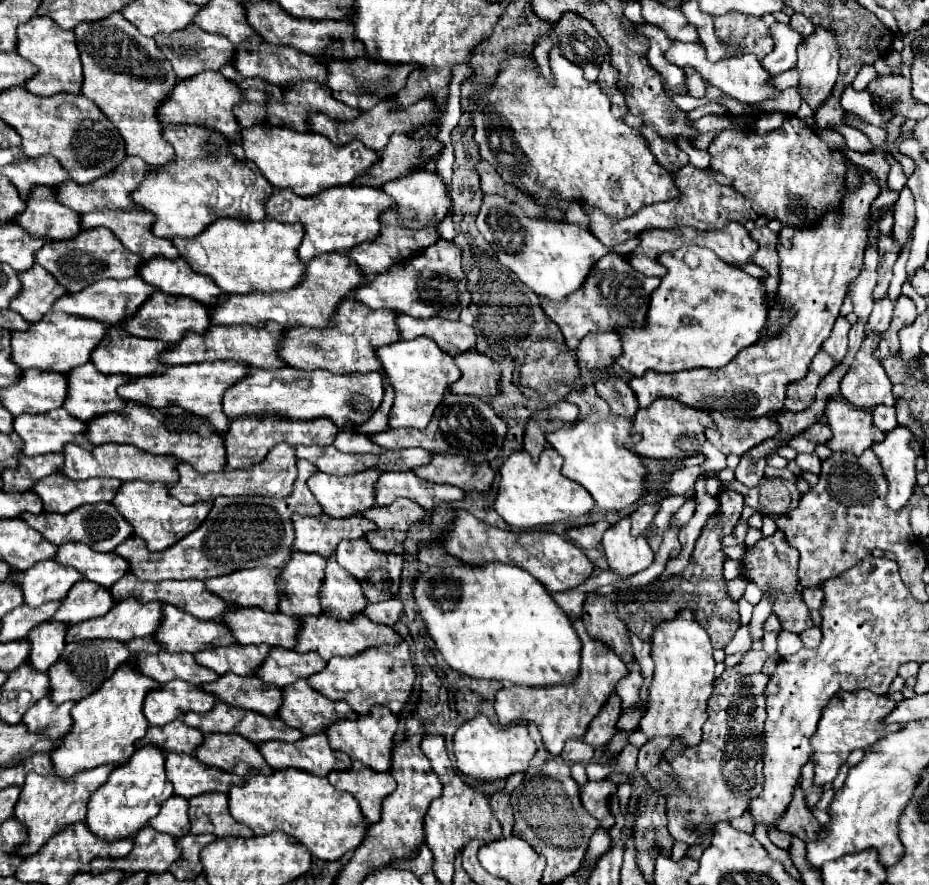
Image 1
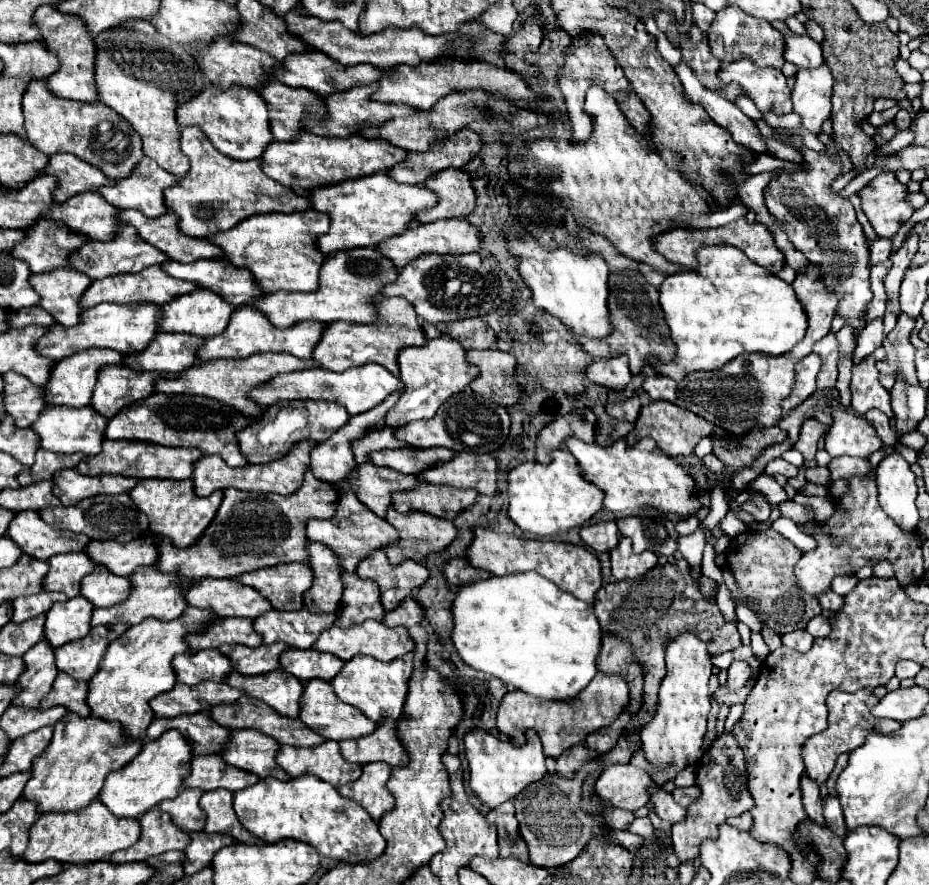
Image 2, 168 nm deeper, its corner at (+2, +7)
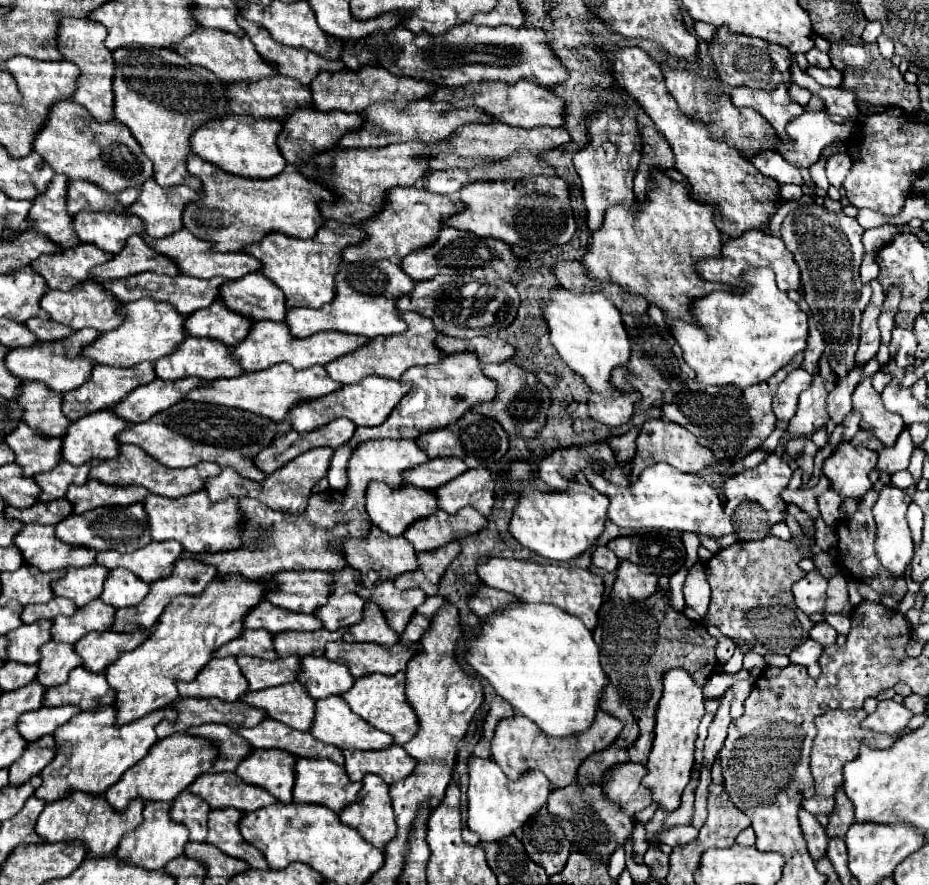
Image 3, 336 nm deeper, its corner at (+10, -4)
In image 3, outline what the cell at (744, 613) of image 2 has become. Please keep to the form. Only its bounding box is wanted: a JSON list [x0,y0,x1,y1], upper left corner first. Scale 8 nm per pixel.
[743,650,767,670]

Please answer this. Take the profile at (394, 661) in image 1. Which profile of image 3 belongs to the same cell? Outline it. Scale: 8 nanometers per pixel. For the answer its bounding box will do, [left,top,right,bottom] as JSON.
[342,674,420,746]

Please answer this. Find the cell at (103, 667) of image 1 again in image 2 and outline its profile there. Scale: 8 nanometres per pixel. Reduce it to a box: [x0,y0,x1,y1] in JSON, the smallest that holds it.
[54,623,128,681]

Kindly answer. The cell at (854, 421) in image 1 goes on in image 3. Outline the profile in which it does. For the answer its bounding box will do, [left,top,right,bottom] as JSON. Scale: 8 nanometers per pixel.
[824,442,878,500]

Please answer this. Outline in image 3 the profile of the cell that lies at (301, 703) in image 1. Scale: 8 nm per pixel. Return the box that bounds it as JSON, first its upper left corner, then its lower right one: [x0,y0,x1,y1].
[310,696,394,750]

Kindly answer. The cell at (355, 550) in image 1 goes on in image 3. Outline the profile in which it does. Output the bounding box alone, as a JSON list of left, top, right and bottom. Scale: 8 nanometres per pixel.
[376,580,426,634]

